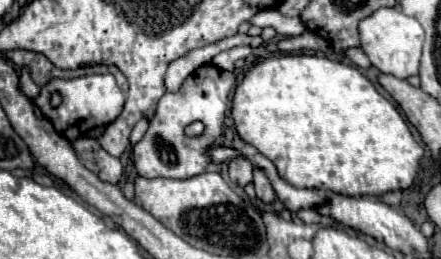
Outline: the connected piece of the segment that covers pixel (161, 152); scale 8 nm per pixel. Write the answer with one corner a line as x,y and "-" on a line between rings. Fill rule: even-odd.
213,64
199,66
181,86
179,92
167,92
157,106
157,114
149,124
143,140
133,148
133,164
143,178
175,178
185,180
207,172
207,158
203,158
203,146
211,146
223,128
227,98
235,84
233,72
219,70
-
193,122
203,122
205,130
199,136
187,136
185,128

